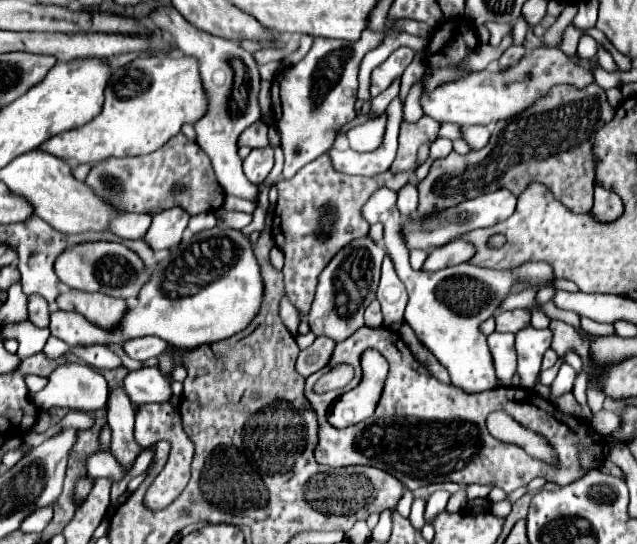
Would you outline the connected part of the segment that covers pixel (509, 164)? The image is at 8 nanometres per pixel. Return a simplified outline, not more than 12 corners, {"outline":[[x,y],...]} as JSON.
{"outline":[[556,85],[432,161],[418,217],[532,179],[590,211],[606,93]]}

